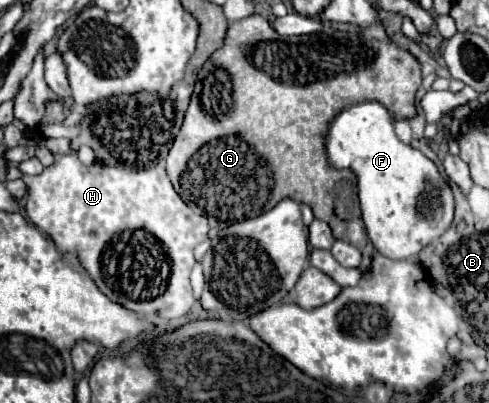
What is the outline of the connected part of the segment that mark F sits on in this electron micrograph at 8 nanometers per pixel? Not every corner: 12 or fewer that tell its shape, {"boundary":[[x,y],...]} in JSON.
{"boundary":[[380,102],[328,124],[374,248],[412,258],[454,218],[436,164]]}

